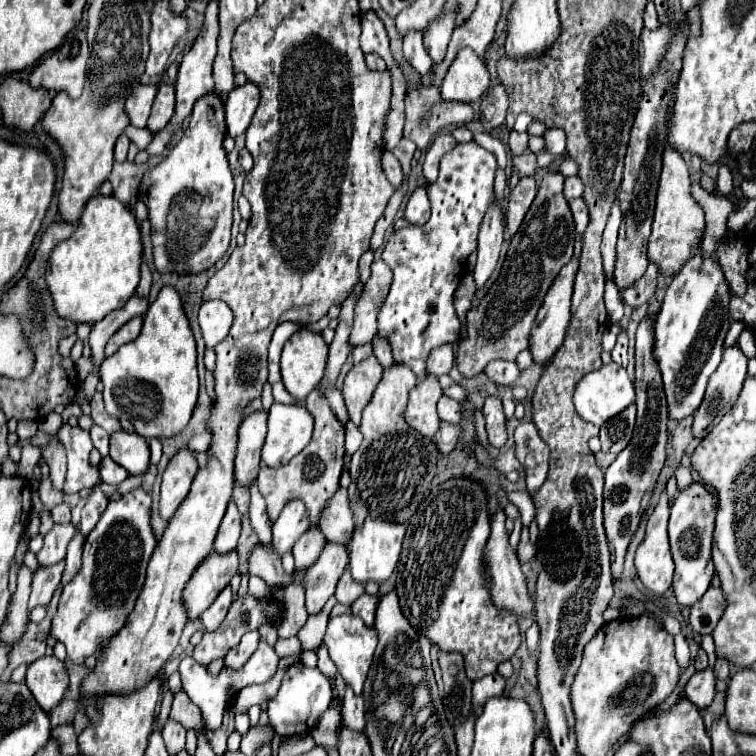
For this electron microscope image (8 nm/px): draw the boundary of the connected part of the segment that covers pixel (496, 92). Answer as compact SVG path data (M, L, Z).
M501 85L493 87L489 91L489 95L483 97L481 101L481 115L483 115L483 129L487 133L491 133L493 129L497 129L499 125L505 123L505 113L507 113L507 107L509 107L509 97L505 93L505 89Z

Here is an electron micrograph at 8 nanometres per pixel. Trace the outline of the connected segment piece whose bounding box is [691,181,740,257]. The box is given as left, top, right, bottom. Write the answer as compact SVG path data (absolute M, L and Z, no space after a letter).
M692 181L692 195L694 199L703 207L705 211L706 220L706 233L702 242L703 256L709 257L714 254L717 249L718 242L723 238L723 235L727 233L727 217L731 212L739 210L739 203L732 203L725 197L714 197L699 184Z

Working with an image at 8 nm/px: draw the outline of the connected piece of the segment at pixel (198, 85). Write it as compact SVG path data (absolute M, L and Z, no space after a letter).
M211 1L207 5L207 11L205 11L205 23L203 23L203 29L199 33L199 37L195 39L193 47L185 53L183 61L181 61L181 67L179 67L179 75L177 75L177 99L175 99L175 113L169 121L169 125L157 133L153 133L153 139L151 143L147 145L147 151L151 155L159 155L165 151L165 147L171 143L171 137L175 133L175 129L179 129L185 121L185 117L193 111L193 105L197 99L201 99L203 95L211 93L215 89L215 83L213 83L213 59L215 59L215 53L217 53L217 37L219 37L219 21L217 21L217 1Z

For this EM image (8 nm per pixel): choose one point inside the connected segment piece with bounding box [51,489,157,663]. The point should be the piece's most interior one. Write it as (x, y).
(94, 606)

